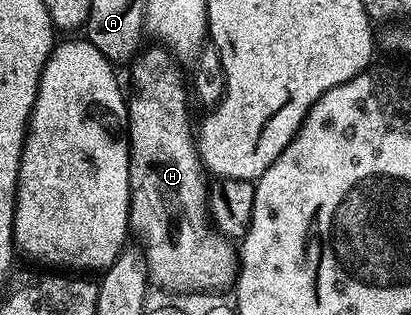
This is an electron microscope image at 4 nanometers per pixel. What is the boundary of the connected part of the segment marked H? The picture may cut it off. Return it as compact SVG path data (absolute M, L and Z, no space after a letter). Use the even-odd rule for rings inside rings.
M144 46L129 63L131 91L129 87L126 96L131 149L129 223L143 238L147 273L154 286L156 283L159 287L189 287L193 291L230 288L239 274L239 256L236 244L209 224L206 210L209 191L203 188L204 172L191 115L187 112L189 83L186 78L183 80L180 60L167 47L156 46Z

